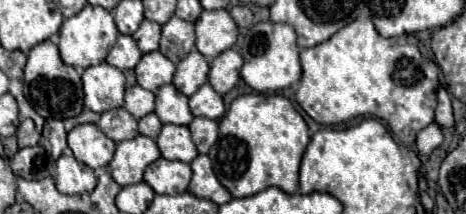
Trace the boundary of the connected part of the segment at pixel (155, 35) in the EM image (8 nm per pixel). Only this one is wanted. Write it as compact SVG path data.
M143 20L141 26L137 28L137 32L133 34L137 46L141 52L153 52L159 48L159 40L161 40L161 26L157 22L151 20Z

